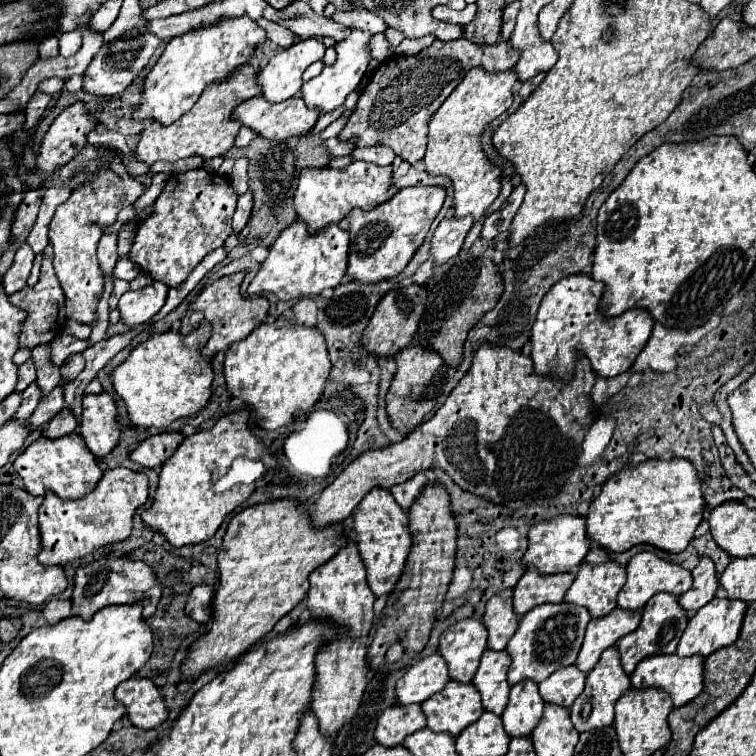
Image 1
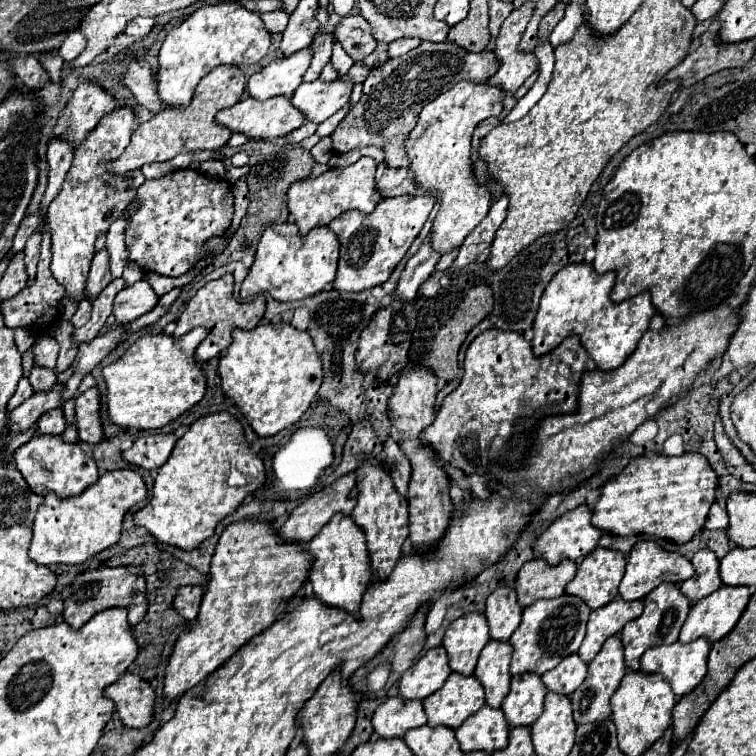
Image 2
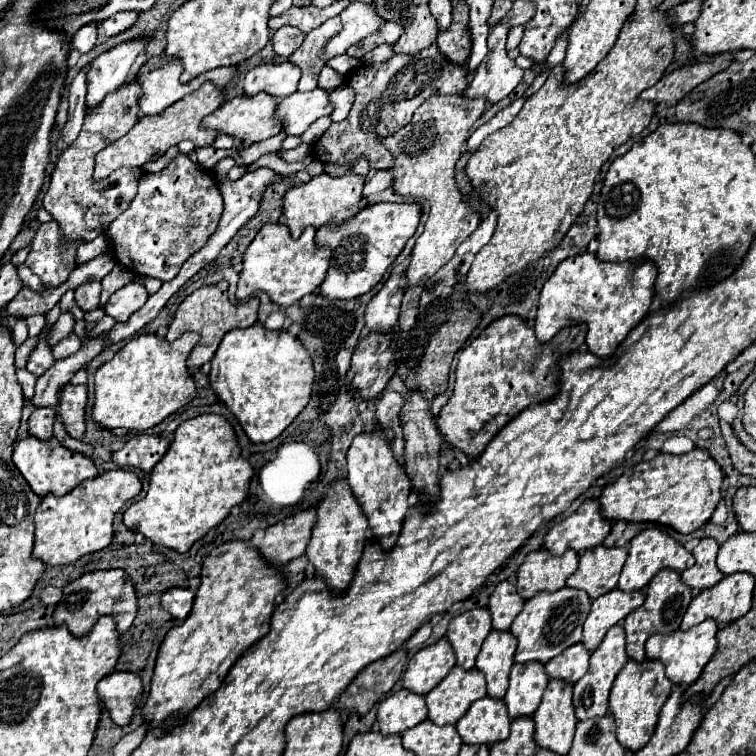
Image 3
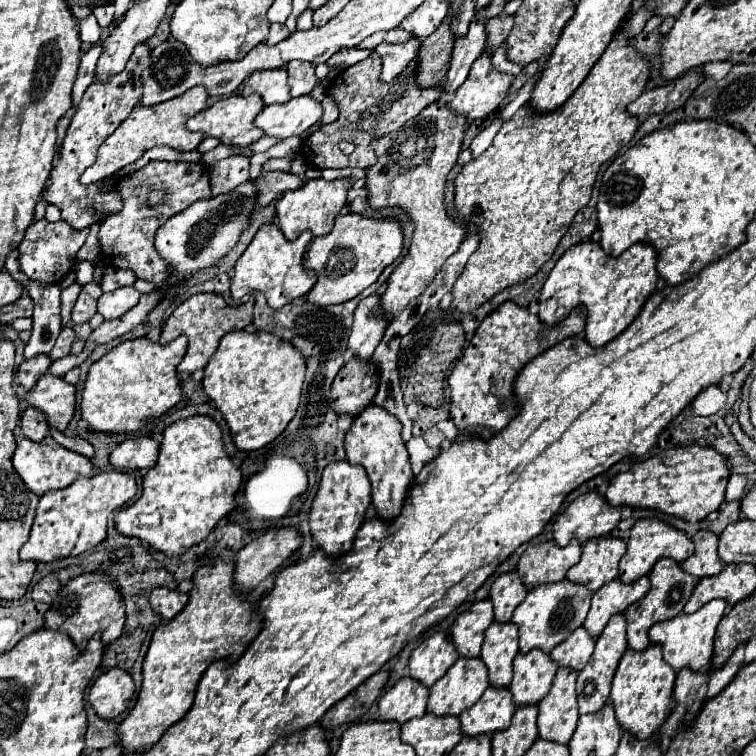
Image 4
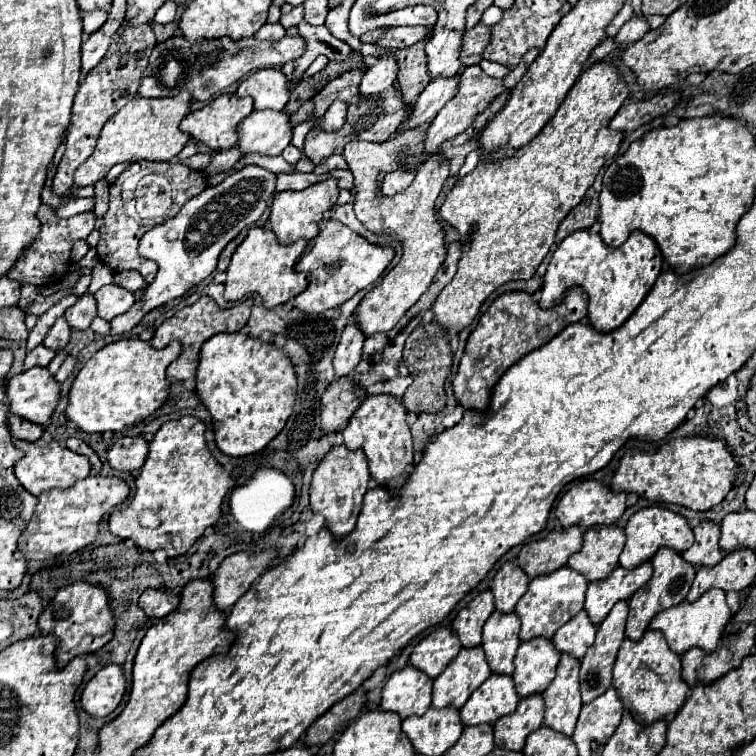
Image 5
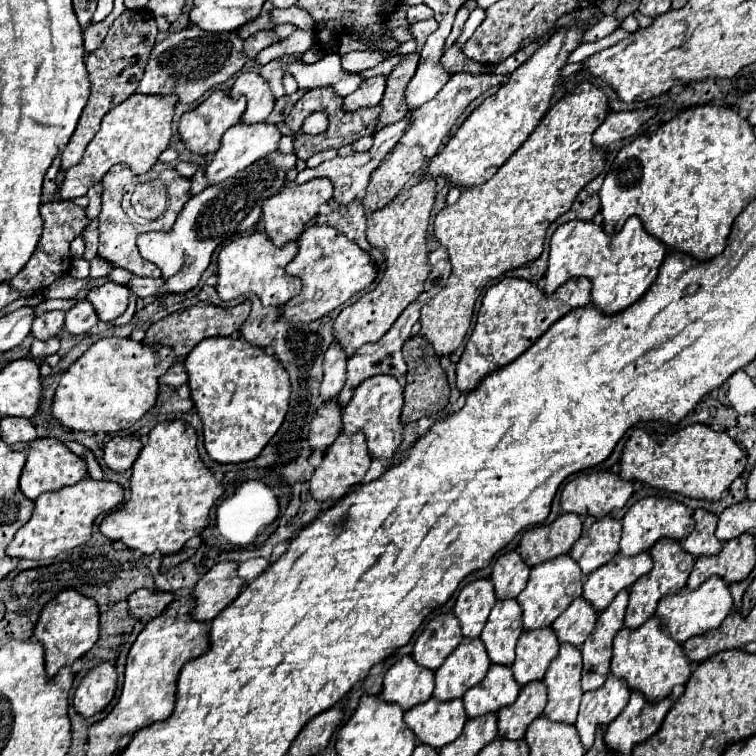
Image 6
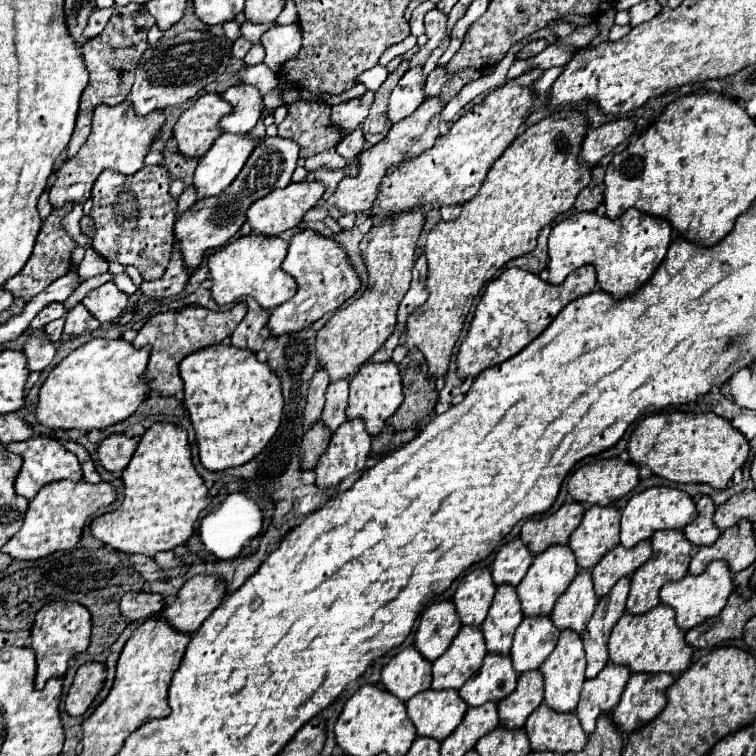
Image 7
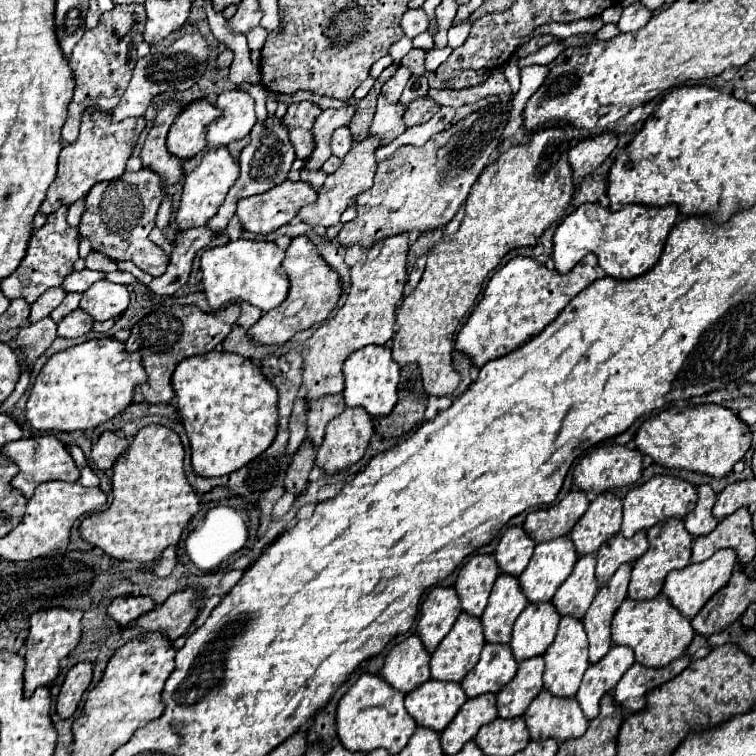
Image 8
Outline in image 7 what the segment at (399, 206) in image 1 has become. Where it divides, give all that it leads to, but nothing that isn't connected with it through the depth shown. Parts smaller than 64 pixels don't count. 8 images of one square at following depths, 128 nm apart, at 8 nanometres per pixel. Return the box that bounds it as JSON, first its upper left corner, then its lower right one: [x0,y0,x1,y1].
[268,230,360,336]

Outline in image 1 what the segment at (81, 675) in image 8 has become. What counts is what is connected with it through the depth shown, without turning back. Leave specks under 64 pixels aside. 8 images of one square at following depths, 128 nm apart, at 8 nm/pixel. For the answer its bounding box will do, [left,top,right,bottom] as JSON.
[114,678,168,730]

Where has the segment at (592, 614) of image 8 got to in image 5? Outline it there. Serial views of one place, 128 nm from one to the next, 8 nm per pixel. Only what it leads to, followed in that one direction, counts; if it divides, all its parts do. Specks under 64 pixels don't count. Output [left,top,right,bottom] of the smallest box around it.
[580,600,628,702]

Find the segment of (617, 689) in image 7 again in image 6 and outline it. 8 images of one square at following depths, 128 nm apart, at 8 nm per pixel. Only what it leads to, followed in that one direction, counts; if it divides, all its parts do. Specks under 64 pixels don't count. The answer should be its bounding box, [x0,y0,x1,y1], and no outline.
[576,676,630,748]

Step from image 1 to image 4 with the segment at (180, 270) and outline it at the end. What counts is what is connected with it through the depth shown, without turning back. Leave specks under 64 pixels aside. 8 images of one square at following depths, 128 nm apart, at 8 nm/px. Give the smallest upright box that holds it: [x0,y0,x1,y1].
[100,161,210,284]

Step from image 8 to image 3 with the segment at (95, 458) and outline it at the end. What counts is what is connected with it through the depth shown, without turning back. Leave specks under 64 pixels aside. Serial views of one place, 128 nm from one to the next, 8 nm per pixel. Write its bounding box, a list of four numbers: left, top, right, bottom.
[112,434,168,472]

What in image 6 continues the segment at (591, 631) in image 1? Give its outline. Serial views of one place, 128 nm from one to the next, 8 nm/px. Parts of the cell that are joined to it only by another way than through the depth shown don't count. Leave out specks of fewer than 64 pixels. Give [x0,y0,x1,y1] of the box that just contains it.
[584,552,652,612]

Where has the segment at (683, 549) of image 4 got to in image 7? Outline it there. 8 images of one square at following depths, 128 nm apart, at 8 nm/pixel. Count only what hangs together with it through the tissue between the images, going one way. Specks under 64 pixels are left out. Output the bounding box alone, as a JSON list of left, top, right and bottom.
[620,486,696,548]

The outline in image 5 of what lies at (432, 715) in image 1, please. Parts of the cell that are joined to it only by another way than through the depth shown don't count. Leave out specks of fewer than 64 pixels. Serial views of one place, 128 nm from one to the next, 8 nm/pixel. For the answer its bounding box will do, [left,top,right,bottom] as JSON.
[432,646,492,708]

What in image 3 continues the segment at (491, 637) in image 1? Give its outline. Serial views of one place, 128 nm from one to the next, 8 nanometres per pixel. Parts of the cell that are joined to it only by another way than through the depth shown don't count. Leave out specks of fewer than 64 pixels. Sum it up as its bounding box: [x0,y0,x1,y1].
[488,580,524,630]

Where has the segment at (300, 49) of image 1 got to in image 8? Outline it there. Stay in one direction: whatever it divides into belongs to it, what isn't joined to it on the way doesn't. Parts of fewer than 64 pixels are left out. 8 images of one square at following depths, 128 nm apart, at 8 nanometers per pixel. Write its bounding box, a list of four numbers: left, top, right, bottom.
[208,90,256,148]

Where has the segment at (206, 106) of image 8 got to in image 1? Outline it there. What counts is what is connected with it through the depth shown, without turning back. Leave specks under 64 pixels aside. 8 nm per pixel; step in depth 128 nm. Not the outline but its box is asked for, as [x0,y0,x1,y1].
[232,96,320,140]

